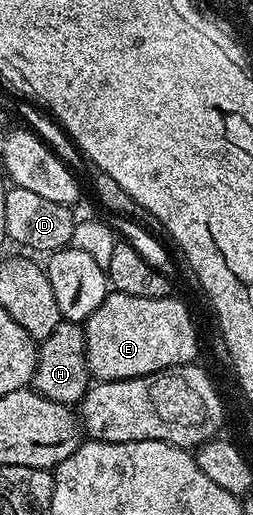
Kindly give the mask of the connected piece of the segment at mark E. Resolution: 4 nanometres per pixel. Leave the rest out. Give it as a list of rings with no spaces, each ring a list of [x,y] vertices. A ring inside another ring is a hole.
[[[110,291],[103,303],[87,319],[83,321],[85,330],[85,357],[89,363],[89,375],[94,381],[103,380],[126,380],[127,378],[139,378],[143,374],[158,372],[164,368],[174,368],[180,364],[192,364],[197,357],[197,328],[193,325],[193,316],[189,313],[189,308],[181,300],[176,300],[176,295],[170,294],[163,298],[135,298],[132,294]]]

